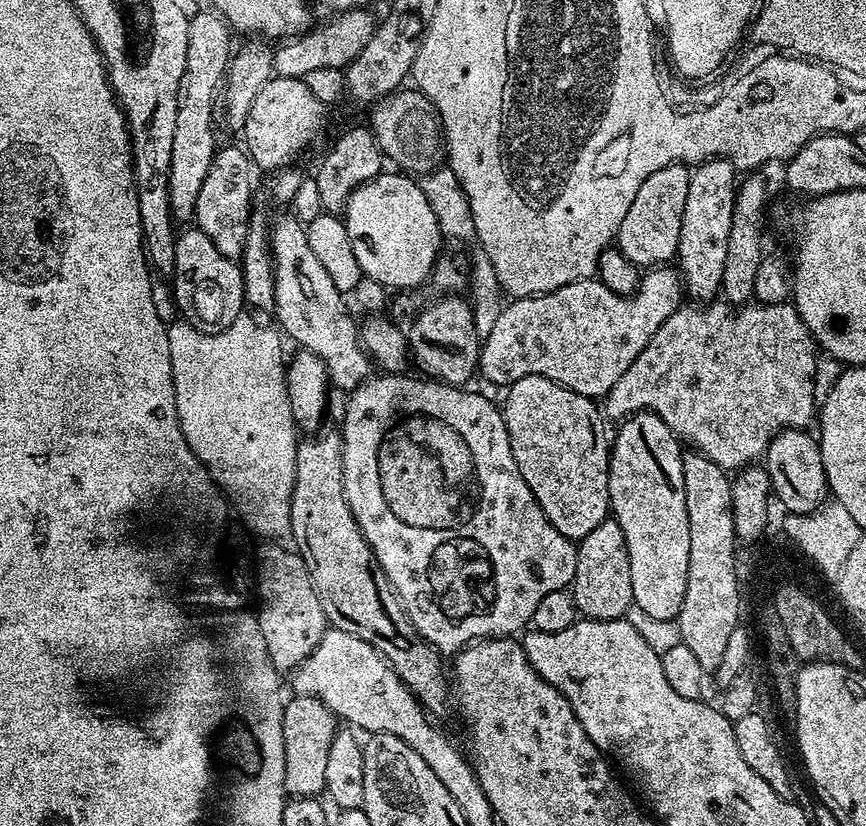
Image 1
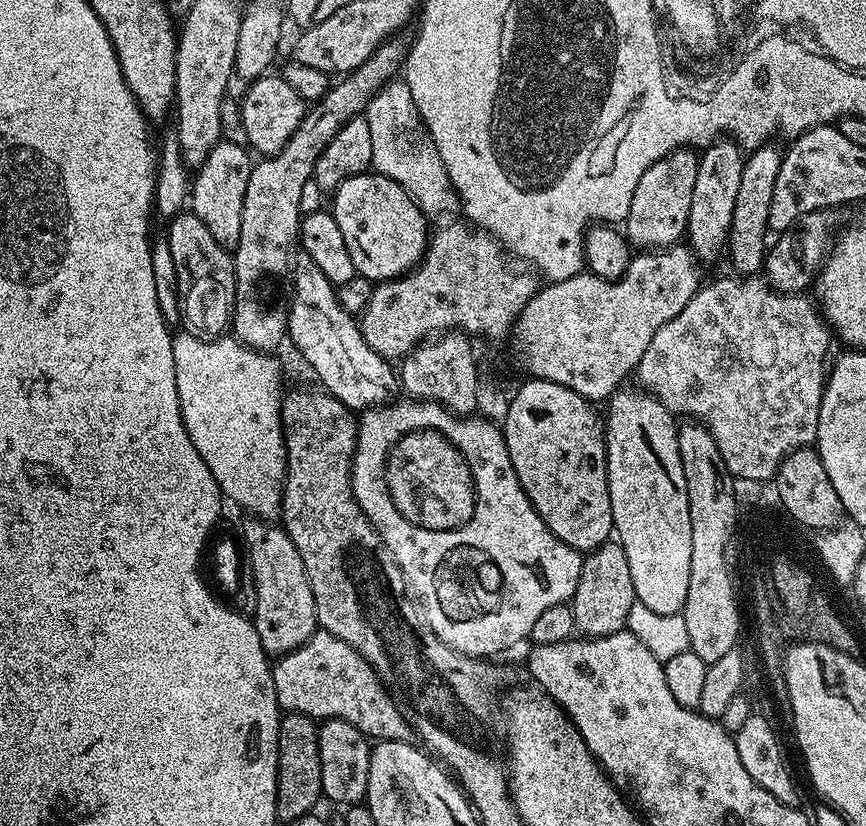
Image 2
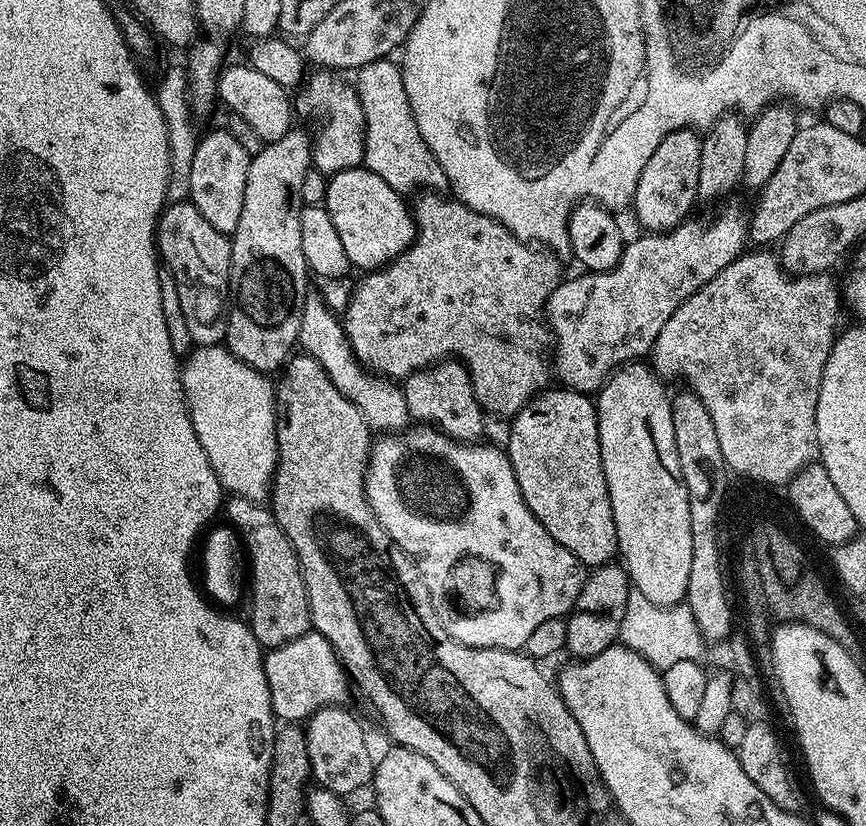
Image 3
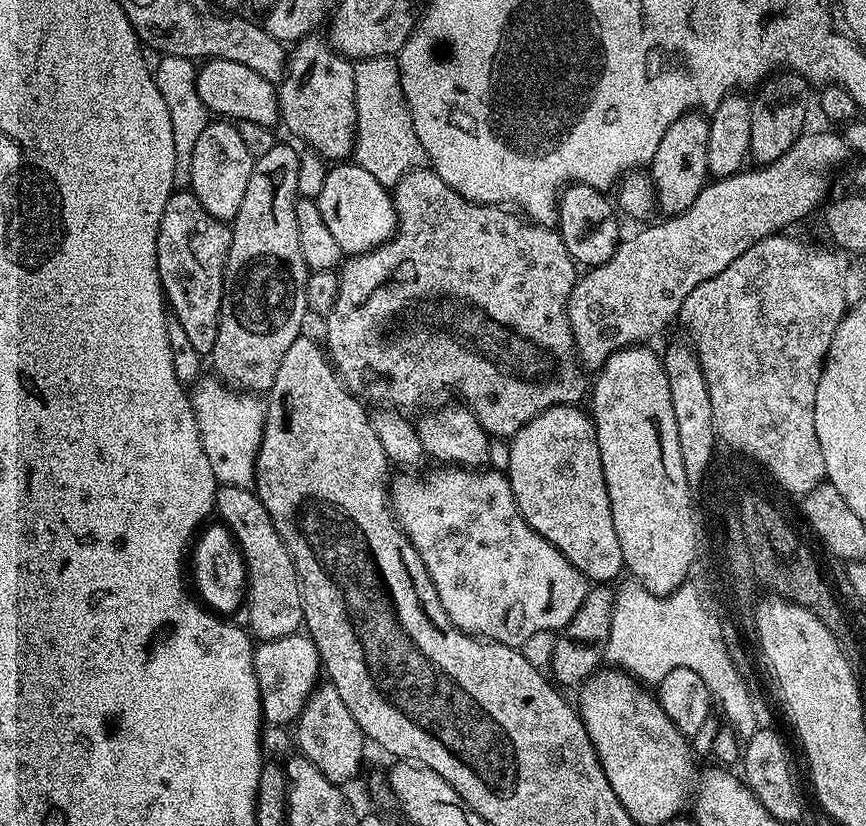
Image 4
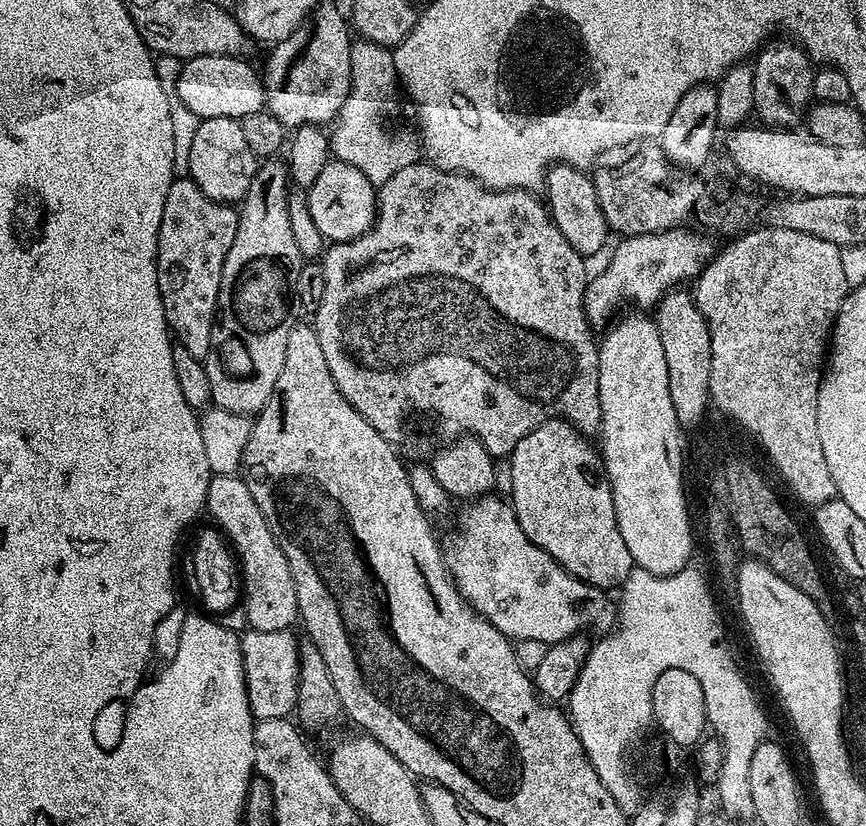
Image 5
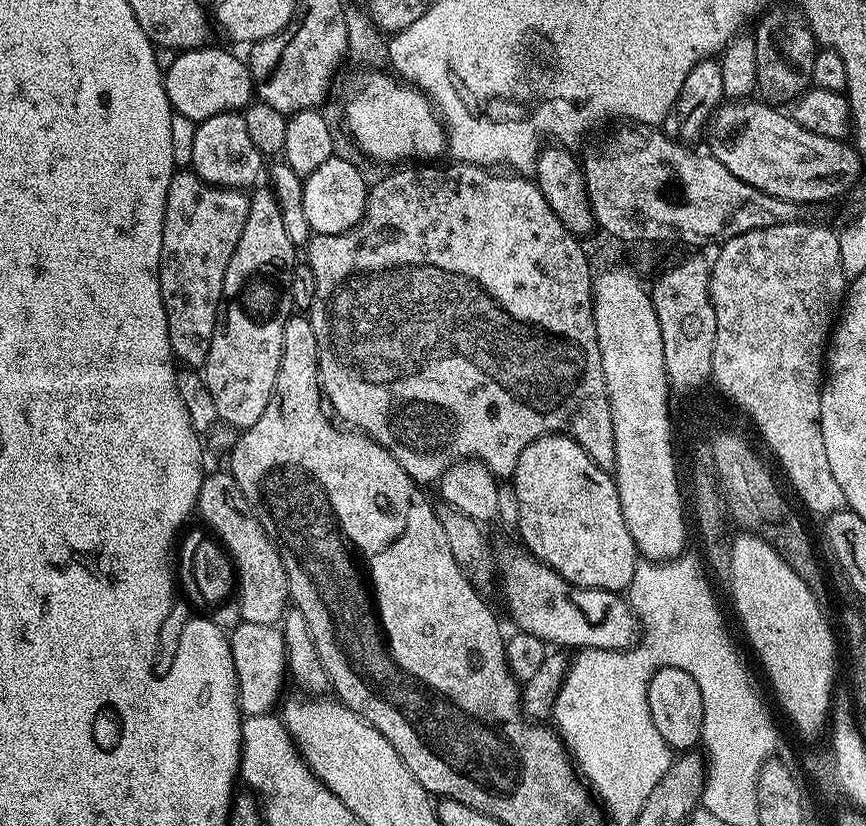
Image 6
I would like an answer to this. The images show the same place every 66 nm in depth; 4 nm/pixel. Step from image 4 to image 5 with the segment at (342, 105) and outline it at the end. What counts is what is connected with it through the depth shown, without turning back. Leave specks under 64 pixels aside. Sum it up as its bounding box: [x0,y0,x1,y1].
[262,3,353,130]

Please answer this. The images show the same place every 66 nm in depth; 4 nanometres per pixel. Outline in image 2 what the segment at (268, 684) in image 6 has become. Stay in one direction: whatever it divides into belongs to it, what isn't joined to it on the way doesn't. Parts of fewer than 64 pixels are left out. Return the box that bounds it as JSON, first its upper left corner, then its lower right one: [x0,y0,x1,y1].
[272,630,414,741]

